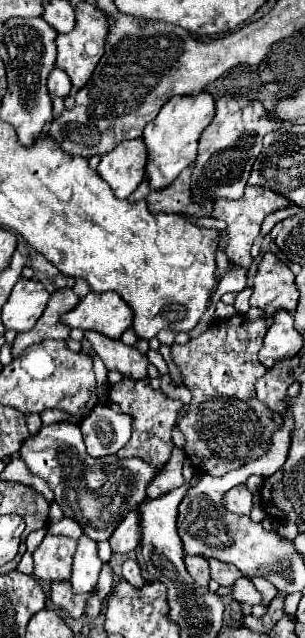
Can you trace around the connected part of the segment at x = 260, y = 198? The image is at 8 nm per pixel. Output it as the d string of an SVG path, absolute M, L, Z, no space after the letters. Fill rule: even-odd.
M247 186L243 198L237 200L237 202L217 202L217 204L215 204L215 212L213 212L213 216L215 216L215 218L221 218L221 220L227 222L229 242L227 242L227 250L225 250L225 254L229 256L229 260L231 260L235 266L249 268L249 264L253 262L249 250L251 250L253 240L259 236L259 230L261 230L263 220L265 220L269 214L273 214L273 212L285 208L287 204L289 204L287 198L281 198L279 194L273 194L271 190L265 190L265 188L259 188L259 186L253 186L253 188Z

